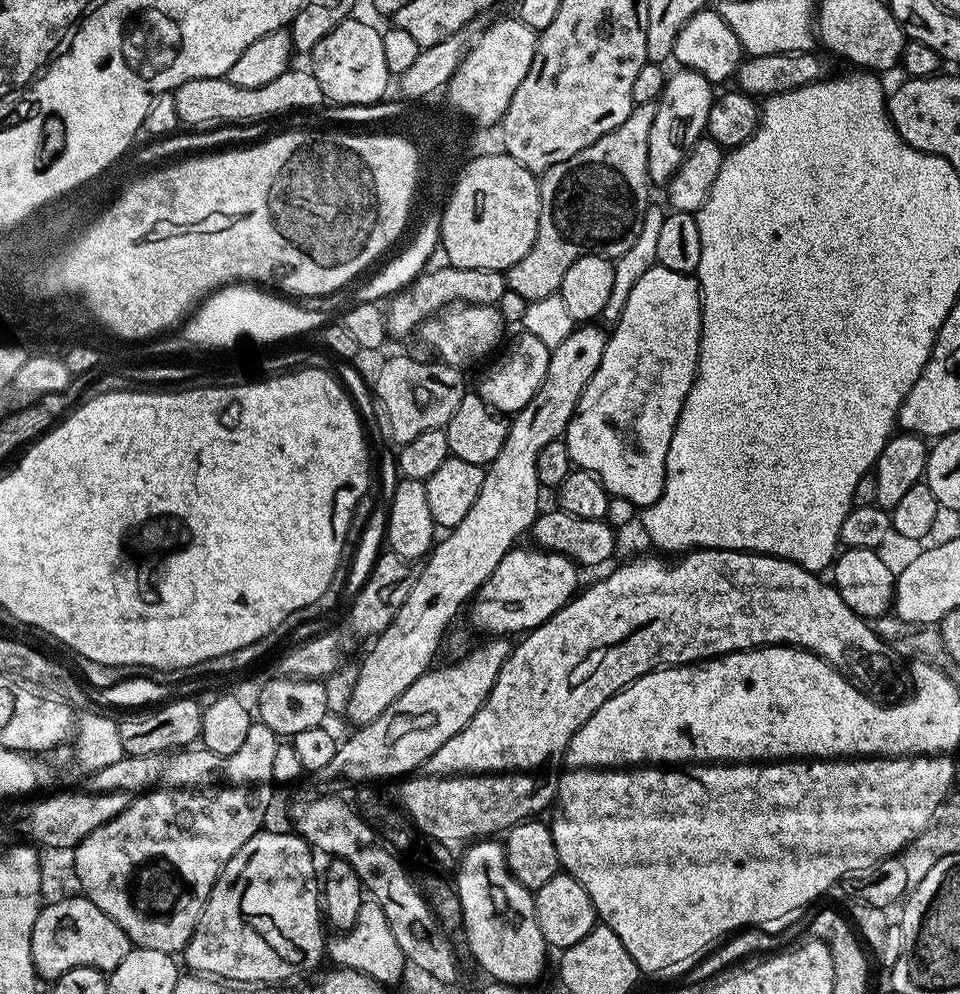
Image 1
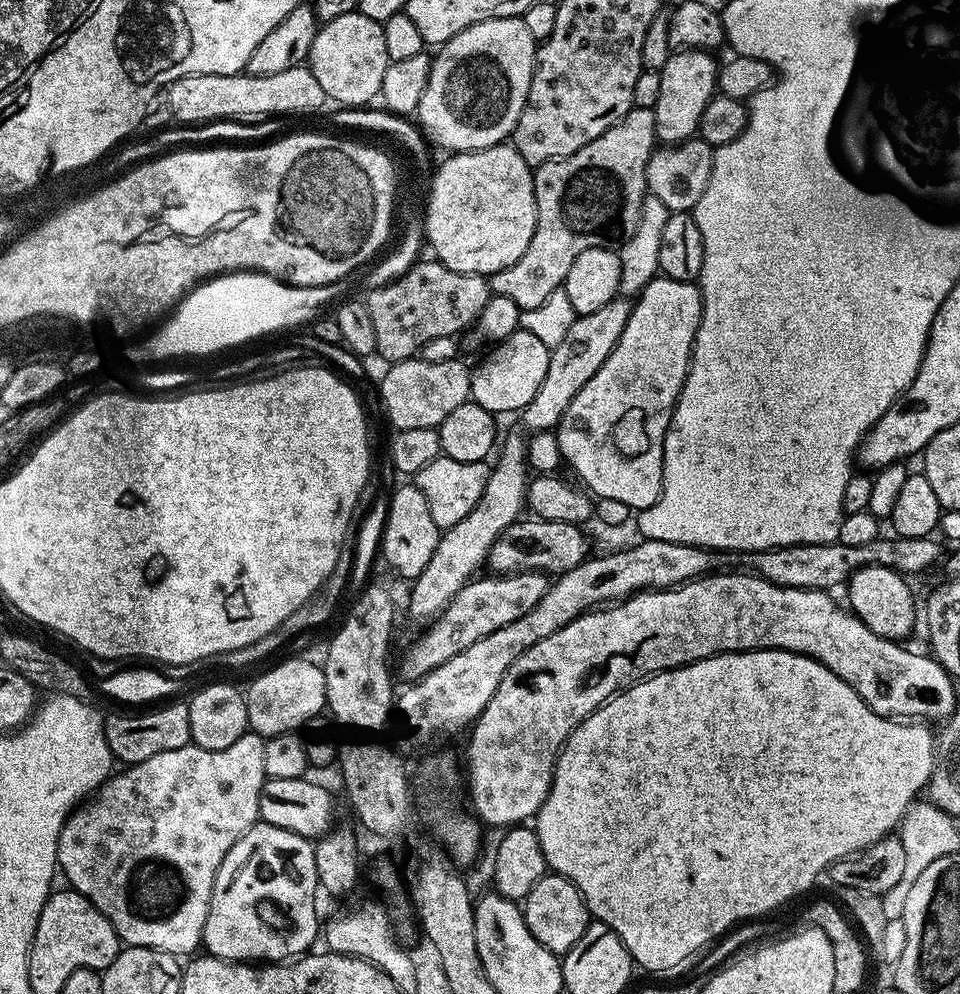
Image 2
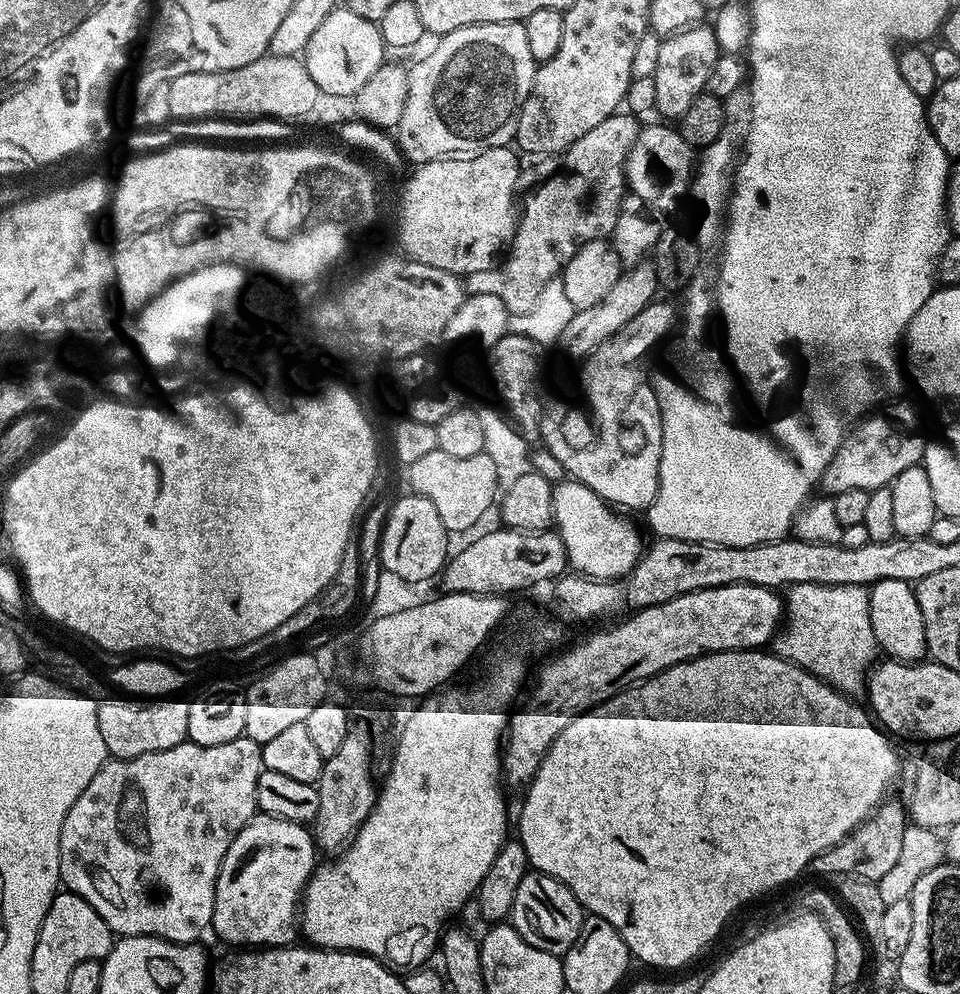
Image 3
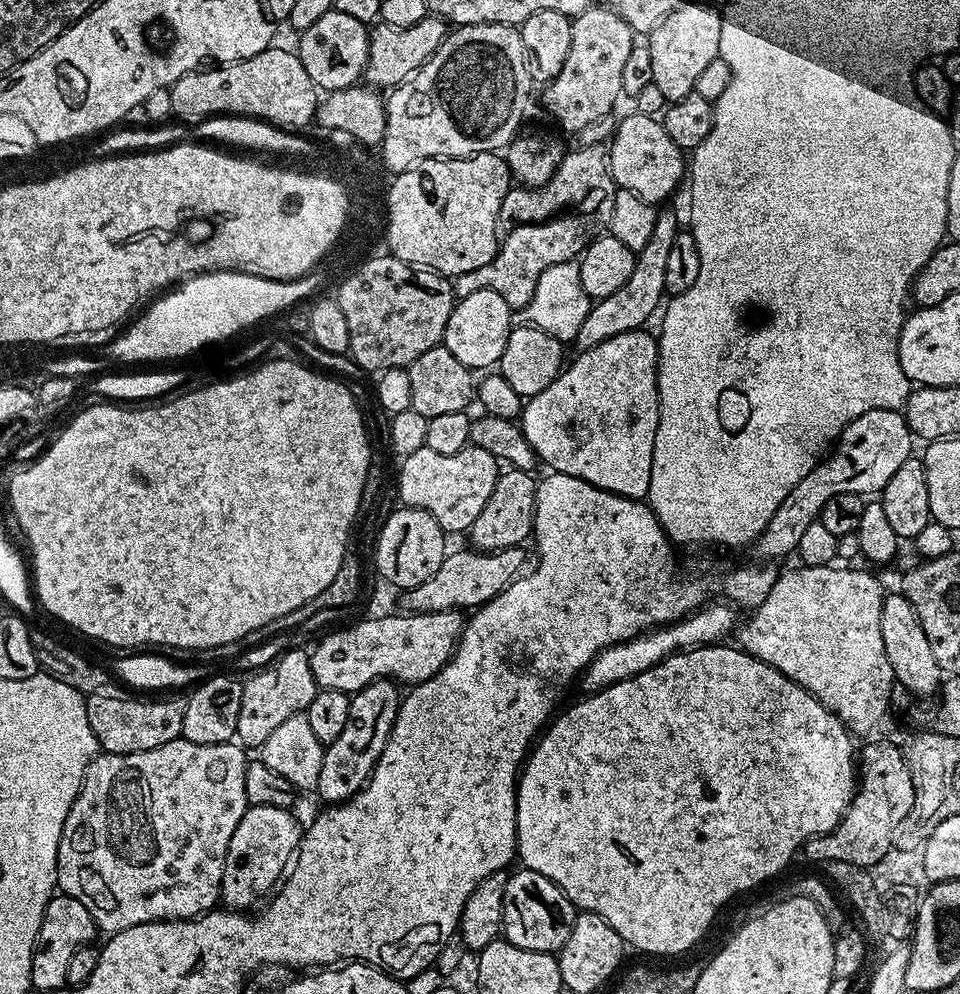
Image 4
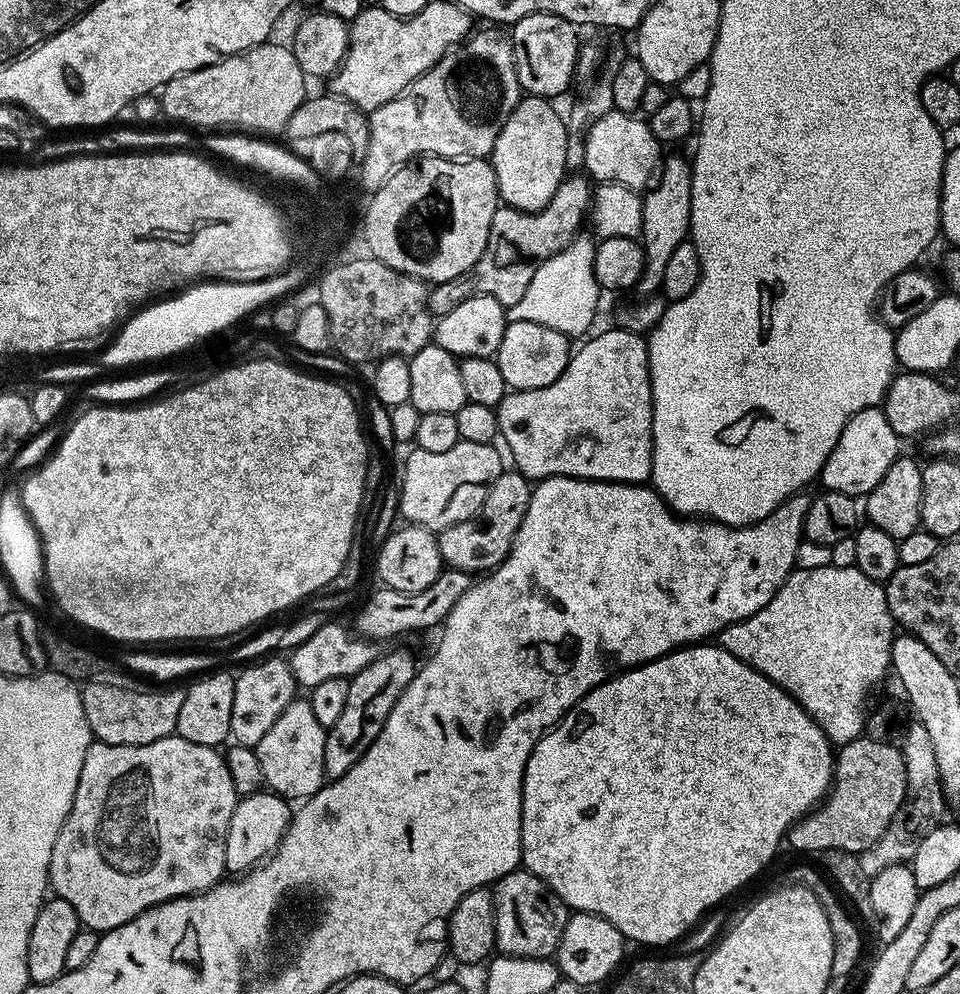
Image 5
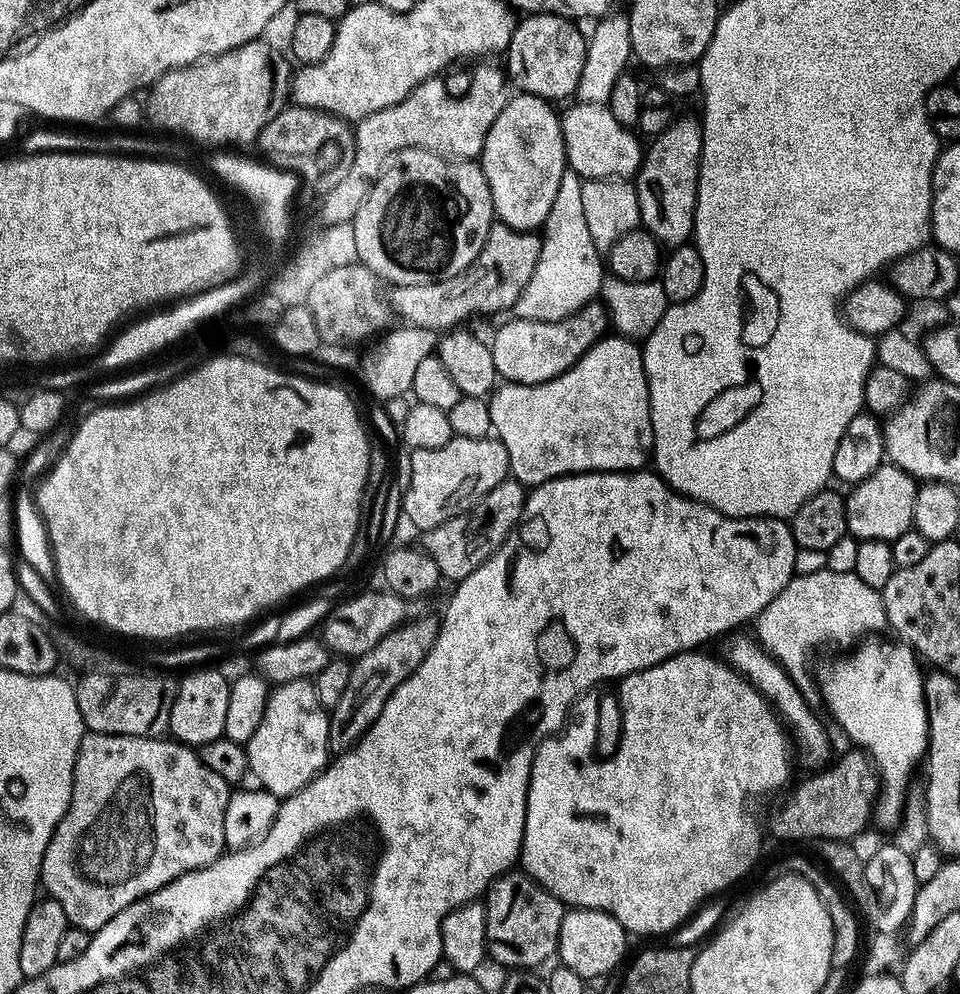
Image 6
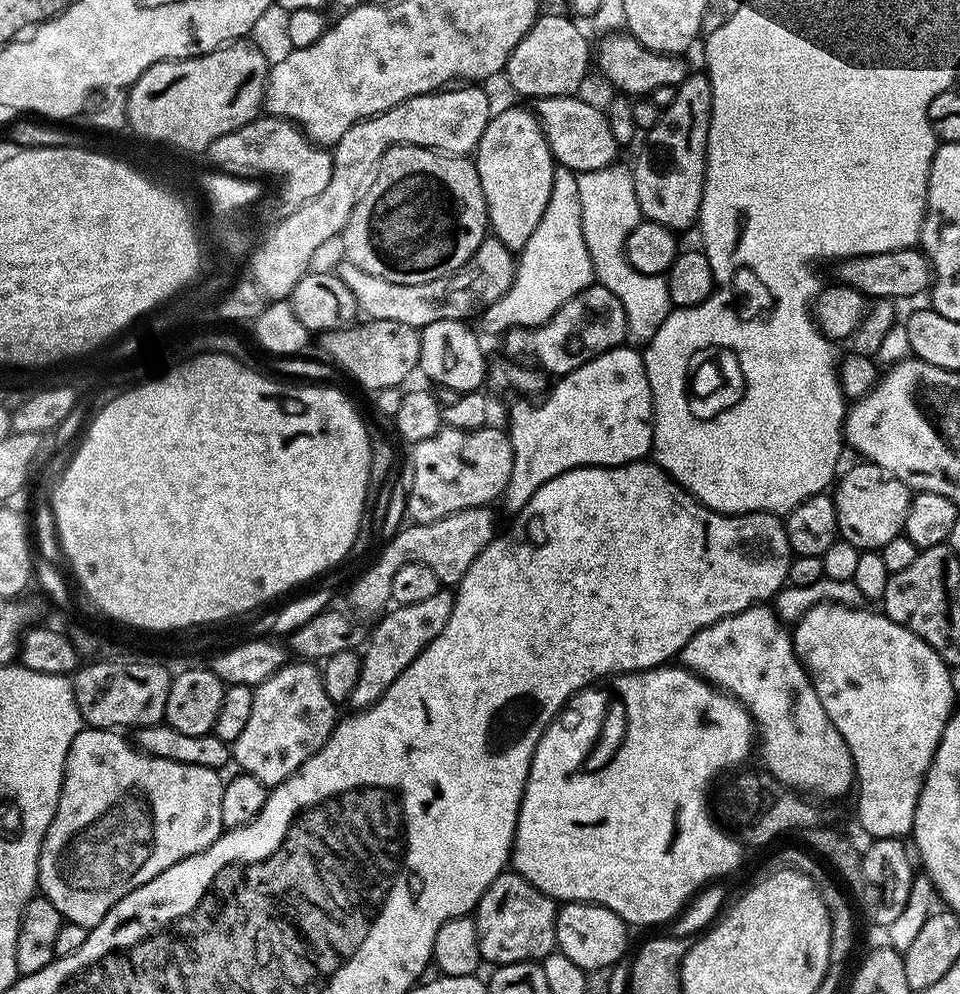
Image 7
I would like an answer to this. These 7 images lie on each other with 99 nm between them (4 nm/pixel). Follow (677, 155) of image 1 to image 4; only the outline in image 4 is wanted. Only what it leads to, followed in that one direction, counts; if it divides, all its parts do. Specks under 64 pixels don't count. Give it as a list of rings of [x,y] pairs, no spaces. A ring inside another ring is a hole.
[[[684,2],[681,3],[678,10],[674,10],[674,14],[670,14],[670,18],[666,18],[666,22],[662,22],[662,26],[658,26],[653,32],[647,33],[646,43],[650,50],[650,63],[654,69],[652,84],[658,86],[658,90],[662,90],[664,101],[671,102],[678,98],[686,98],[686,94],[696,90],[696,83],[702,70],[709,62],[714,62],[714,58],[720,54],[723,25],[722,16],[719,16],[710,5]]]

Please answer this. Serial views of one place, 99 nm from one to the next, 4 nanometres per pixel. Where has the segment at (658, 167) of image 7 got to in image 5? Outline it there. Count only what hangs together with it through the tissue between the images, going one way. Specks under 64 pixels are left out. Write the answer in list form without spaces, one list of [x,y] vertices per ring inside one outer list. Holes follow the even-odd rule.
[[[672,156],[663,161],[662,167],[658,173],[658,185],[660,184],[660,188],[656,188],[657,186],[652,186],[647,189],[643,193],[642,199],[644,205],[642,206],[642,230],[639,234],[639,239],[642,241],[644,246],[644,273],[642,274],[642,278],[640,279],[638,288],[639,291],[644,291],[644,294],[656,294],[660,292],[660,283],[662,282],[662,274],[666,271],[666,265],[668,264],[669,259],[674,255],[674,250],[678,250],[678,246],[682,243],[685,243],[689,239],[690,229],[692,227],[692,223],[690,222],[690,198],[692,197],[692,166],[691,163],[687,159],[683,160],[680,156]]]

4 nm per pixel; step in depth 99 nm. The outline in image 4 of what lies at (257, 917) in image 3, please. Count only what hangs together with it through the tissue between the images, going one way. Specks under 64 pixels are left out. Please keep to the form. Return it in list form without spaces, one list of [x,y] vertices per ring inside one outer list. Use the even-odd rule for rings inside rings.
[[[250,806],[244,811],[238,830],[234,830],[234,838],[230,838],[230,850],[226,850],[226,866],[220,883],[221,901],[229,909],[255,909],[281,883],[300,847],[302,824],[296,821],[294,813],[278,806]]]

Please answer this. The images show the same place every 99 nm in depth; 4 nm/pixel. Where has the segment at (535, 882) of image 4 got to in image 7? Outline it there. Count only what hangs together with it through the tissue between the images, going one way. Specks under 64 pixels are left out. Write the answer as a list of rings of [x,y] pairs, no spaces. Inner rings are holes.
[[[514,870],[501,872],[482,894],[474,909],[481,957],[489,965],[513,964],[530,960],[543,961],[556,948],[557,901],[539,892]]]

